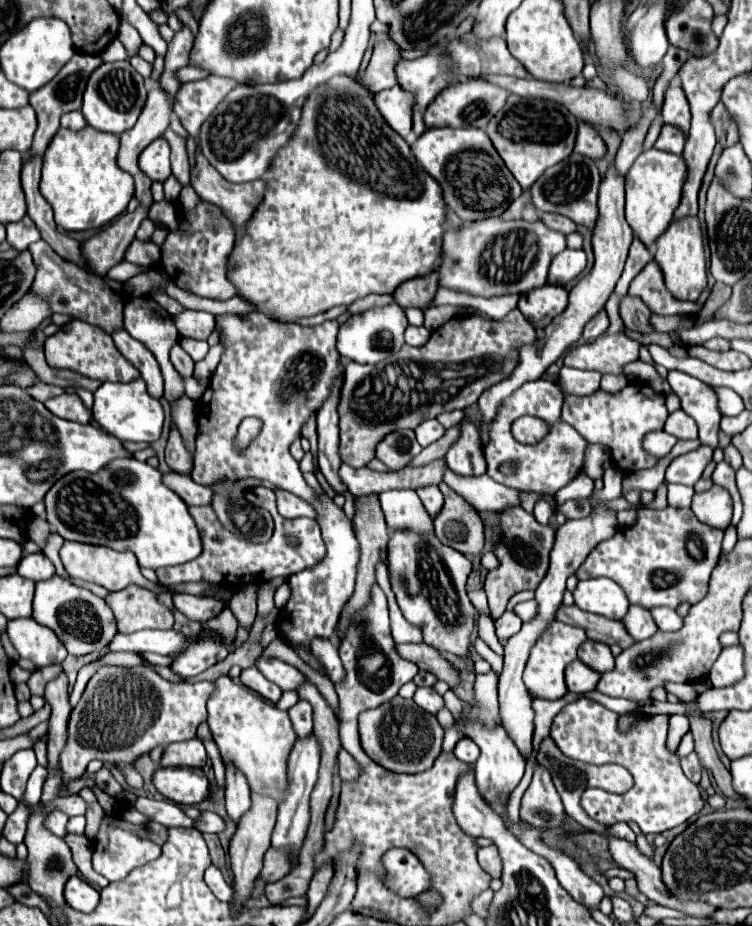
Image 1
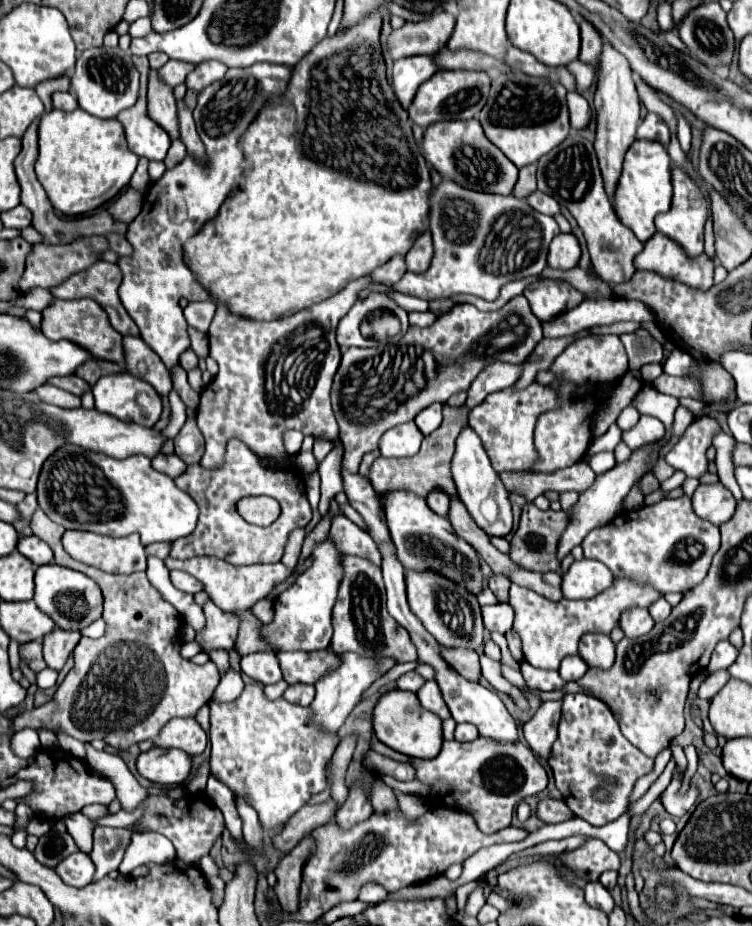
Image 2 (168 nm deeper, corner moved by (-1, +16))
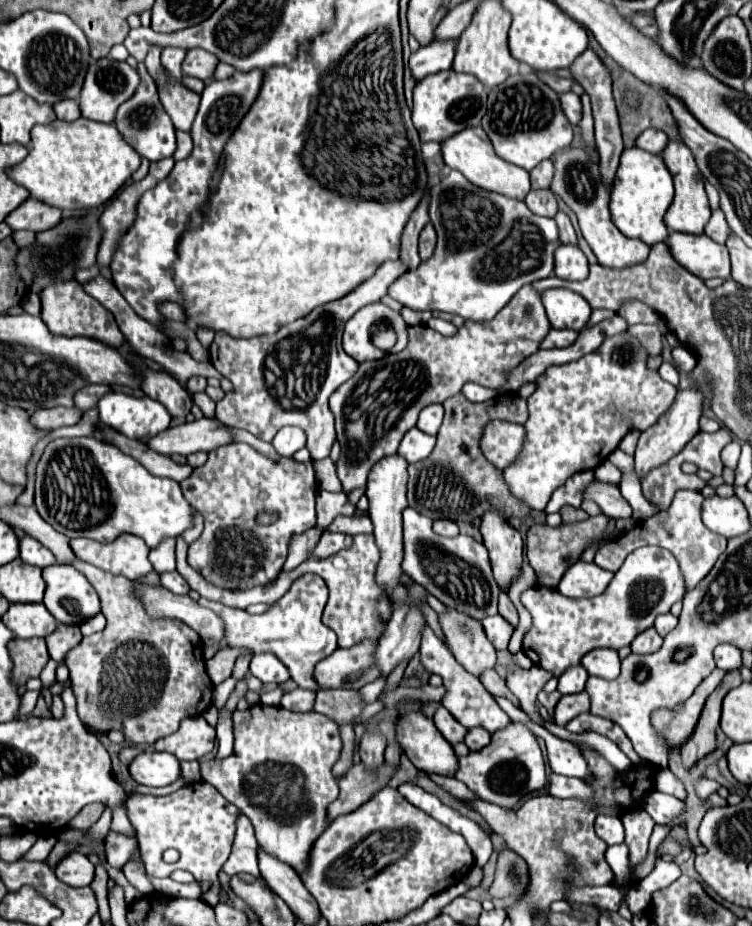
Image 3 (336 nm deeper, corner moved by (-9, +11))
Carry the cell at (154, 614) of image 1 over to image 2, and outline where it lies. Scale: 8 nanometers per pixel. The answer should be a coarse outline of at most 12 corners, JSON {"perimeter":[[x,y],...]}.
{"perimeter":[[72,560],[90,576],[106,632],[82,638],[52,700],[14,728],[126,750],[190,718],[220,682],[180,656],[184,620],[146,572]]}

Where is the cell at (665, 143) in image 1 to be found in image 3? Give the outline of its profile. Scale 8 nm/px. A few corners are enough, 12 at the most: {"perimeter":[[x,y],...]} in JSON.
{"perimeter":[[646,129],[636,145],[648,153],[662,155],[668,135]]}

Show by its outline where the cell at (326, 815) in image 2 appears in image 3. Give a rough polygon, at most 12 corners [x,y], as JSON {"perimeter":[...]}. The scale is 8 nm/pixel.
{"perimeter":[[356,763],[340,779],[340,795],[328,805],[328,823],[364,805],[392,777],[384,763],[380,777],[368,777]]}

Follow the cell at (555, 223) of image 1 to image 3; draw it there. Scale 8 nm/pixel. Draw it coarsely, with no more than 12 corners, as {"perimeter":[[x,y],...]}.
{"perimeter":[[550,189],[530,191],[526,205],[532,213],[554,217],[556,197]]}

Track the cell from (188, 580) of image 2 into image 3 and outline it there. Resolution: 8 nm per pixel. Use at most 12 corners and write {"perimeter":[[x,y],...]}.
{"perimeter":[[178,571],[162,573],[160,583],[176,595],[190,593]]}

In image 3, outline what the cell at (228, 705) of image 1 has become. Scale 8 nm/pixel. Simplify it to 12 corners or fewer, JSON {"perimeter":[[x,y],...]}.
{"perimeter":[[252,705],[202,779],[304,871],[338,797],[338,723]]}

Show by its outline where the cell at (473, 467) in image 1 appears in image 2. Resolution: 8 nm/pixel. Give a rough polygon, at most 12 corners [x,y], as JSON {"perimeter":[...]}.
{"perimeter":[[472,428],[456,440],[458,496],[488,536],[512,532],[508,492]]}

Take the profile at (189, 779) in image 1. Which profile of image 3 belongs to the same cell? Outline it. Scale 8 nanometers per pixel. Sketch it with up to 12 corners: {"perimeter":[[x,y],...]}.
{"perimeter":[[140,753],[130,775],[164,787],[182,775],[172,753]]}

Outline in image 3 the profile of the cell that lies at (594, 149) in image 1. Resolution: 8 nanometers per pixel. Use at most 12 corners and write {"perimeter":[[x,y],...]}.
{"perimeter":[[570,93],[560,95],[568,121],[578,127],[582,121],[582,101]]}

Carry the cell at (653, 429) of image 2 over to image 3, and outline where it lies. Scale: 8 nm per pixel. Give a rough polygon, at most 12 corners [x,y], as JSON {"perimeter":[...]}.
{"perimeter":[[630,333],[548,367],[528,397],[516,499],[574,473],[646,431],[678,389]]}

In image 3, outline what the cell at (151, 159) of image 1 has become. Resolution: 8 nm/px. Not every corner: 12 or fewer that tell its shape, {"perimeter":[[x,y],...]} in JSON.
{"perimeter":[[144,63],[114,125],[140,157],[174,155],[176,129]]}

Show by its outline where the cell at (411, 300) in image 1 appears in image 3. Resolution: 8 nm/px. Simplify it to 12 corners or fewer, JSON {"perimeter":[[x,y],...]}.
{"perimeter":[[428,223],[420,233],[420,259],[428,261],[436,249],[436,231]]}

